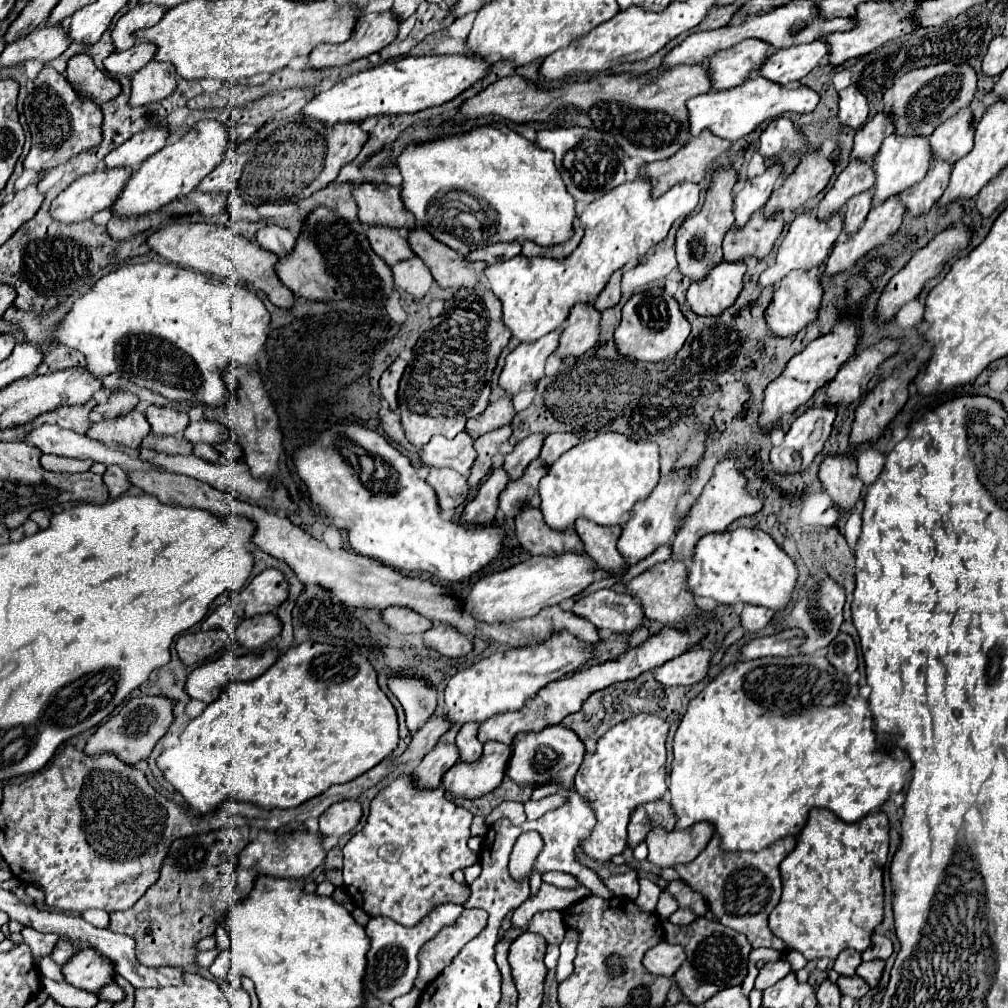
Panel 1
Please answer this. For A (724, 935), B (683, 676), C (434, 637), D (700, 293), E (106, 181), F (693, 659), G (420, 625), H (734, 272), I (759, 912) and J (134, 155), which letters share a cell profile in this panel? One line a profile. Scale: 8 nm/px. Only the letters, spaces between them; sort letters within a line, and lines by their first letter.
A
B F
C
D H
E
G
I
J

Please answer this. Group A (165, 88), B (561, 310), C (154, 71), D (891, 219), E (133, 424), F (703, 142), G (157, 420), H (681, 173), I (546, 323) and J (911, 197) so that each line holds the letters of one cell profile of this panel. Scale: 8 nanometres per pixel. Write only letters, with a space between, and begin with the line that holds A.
A C
B I
D
E
F H
G
J

